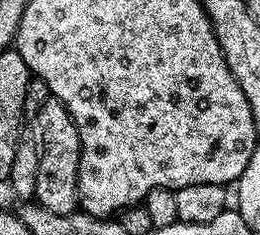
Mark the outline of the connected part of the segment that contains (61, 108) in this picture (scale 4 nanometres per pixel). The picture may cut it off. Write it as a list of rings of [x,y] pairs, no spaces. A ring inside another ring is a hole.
[[[46,97],[38,107],[38,127],[42,130],[40,138],[41,155],[39,171],[36,173],[34,199],[48,213],[73,215],[79,206],[78,170],[80,169],[80,137],[74,124],[74,118],[59,99]]]

